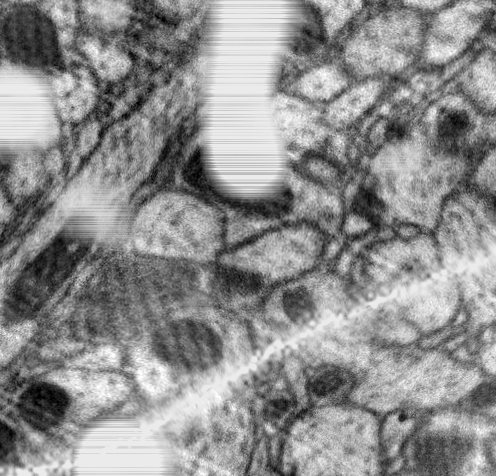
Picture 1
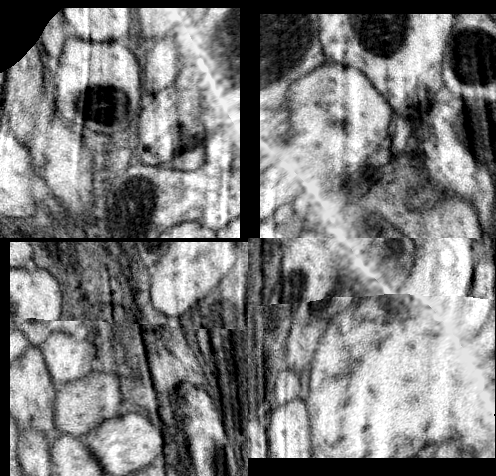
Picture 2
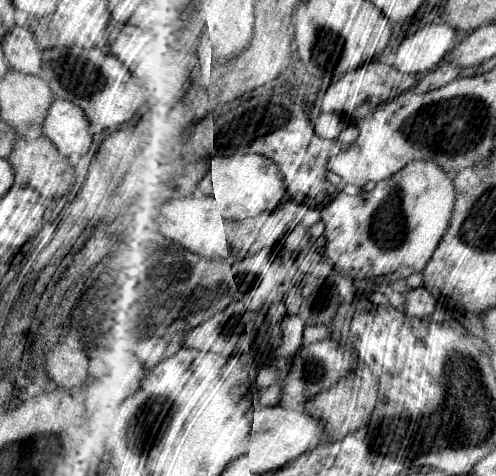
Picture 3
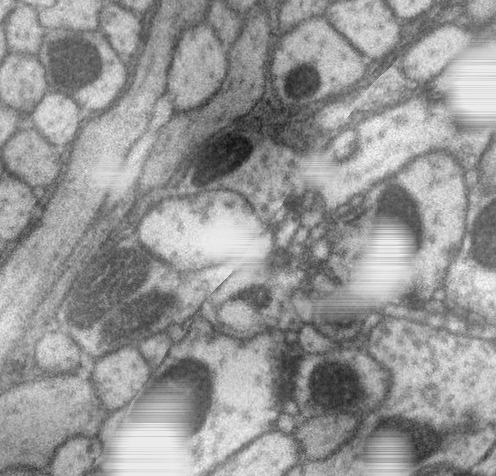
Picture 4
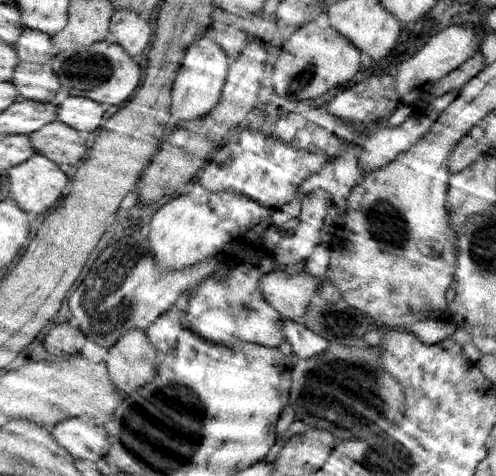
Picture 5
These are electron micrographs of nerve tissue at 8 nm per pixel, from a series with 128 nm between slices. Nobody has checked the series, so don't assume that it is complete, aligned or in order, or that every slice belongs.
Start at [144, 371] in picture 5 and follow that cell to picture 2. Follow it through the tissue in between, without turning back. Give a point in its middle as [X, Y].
[289, 441]

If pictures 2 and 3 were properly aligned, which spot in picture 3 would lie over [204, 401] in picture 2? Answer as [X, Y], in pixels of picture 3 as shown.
[76, 271]

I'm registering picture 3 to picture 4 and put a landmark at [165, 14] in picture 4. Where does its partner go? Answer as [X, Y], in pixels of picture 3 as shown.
[194, 16]

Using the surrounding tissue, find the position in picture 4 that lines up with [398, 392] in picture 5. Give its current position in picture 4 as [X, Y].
[407, 374]

